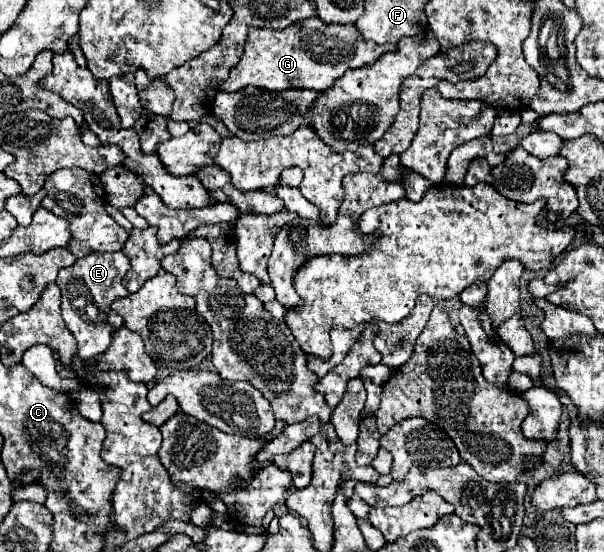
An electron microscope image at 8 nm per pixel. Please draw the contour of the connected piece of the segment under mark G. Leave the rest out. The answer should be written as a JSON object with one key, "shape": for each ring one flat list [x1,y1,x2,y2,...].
{"shape":[[311,17,289,25,287,29,257,29,249,27,247,41,243,45,243,55,235,67,231,67,229,77,217,87,221,91,239,91,247,85,255,85,269,91,287,89,315,89,325,91,337,79,343,77,347,69,357,69,379,59,379,51,395,49,395,45,373,45,371,41,361,41,355,25,323,23,319,17]]}

